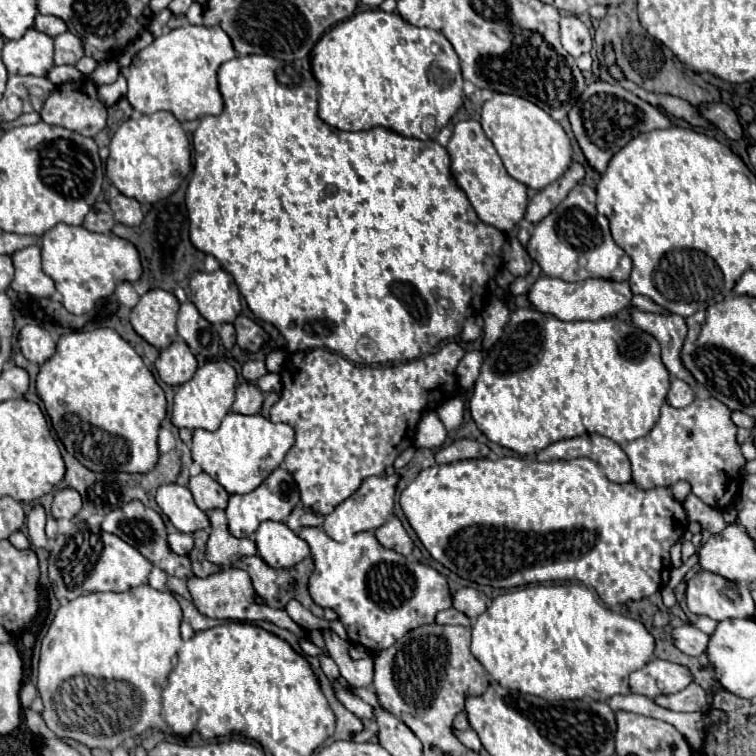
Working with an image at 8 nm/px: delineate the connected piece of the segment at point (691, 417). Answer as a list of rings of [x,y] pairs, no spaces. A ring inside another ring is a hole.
[[[715,397],[695,399],[683,409],[663,403],[661,417],[649,435],[625,445],[633,465],[633,481],[643,489],[653,489],[687,479],[703,503],[723,509],[733,501],[729,487],[733,487],[733,479],[739,479],[739,467],[745,465],[735,435],[737,425],[731,421],[729,409]]]

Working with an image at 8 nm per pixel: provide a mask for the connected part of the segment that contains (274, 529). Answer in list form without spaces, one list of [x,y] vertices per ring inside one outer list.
[[[263,521],[255,531],[255,543],[263,561],[275,569],[293,567],[309,555],[309,545],[281,521]]]

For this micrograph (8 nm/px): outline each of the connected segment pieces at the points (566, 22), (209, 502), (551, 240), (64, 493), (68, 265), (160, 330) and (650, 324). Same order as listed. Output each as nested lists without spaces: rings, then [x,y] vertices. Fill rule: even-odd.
[[[565,15],[561,19],[561,43],[573,57],[579,57],[581,53],[591,51],[591,33],[581,19]]]
[[[199,473],[197,477],[189,479],[189,491],[195,497],[199,509],[209,513],[211,509],[225,509],[229,501],[229,493],[207,473]]]
[[[577,183],[567,199],[535,225],[527,253],[539,263],[545,275],[563,281],[583,281],[589,277],[627,281],[631,273],[629,255],[611,239],[609,221],[595,209],[595,189],[585,183]]]
[[[61,489],[55,493],[51,513],[55,519],[73,519],[81,511],[81,495],[75,489]]]
[[[57,223],[43,235],[41,255],[43,271],[55,281],[65,309],[73,315],[89,313],[99,299],[109,297],[115,291],[117,283],[135,283],[143,273],[139,251],[131,241],[113,233],[93,233],[85,227],[67,223]]]
[[[163,289],[147,291],[131,311],[133,329],[153,347],[165,349],[177,339],[175,319],[179,301]]]
[[[631,309],[631,315],[633,315],[633,323],[637,327],[643,327],[643,331],[655,335],[655,339],[659,341],[663,365],[669,369],[669,373],[695,387],[697,381],[681,363],[681,347],[683,347],[685,335],[687,335],[685,319],[679,315],[641,313],[635,309]]]

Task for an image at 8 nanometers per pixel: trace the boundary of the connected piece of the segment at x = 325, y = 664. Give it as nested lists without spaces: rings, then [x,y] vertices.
[[[319,655],[319,661],[321,661],[321,667],[323,667],[323,673],[325,673],[331,681],[339,679],[339,669],[337,669],[337,665],[335,665],[335,661],[333,661],[331,657]]]

